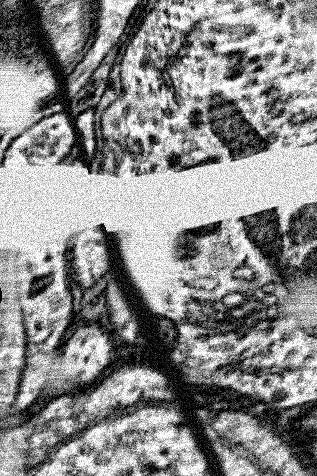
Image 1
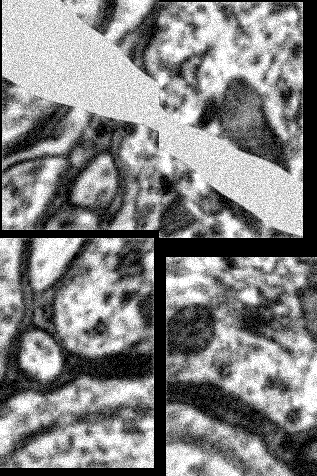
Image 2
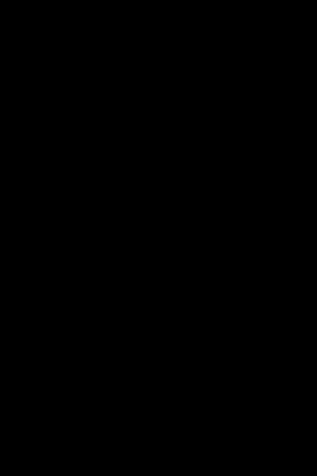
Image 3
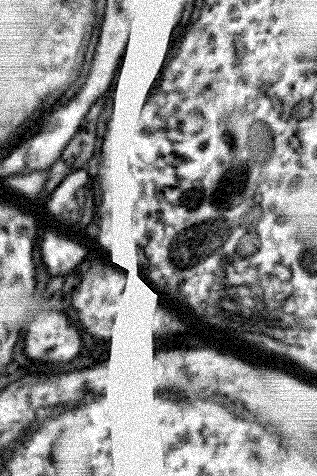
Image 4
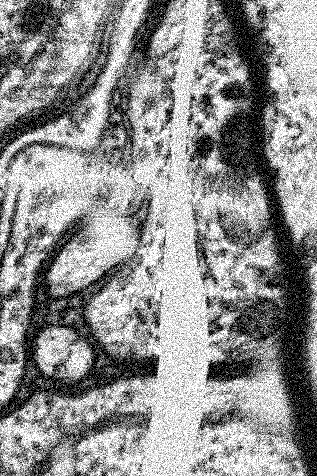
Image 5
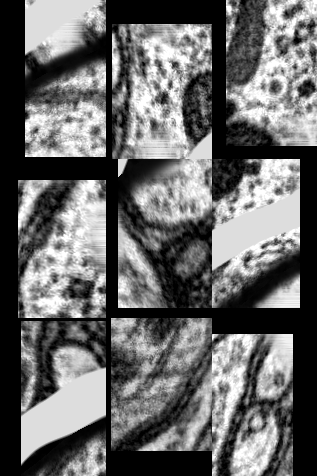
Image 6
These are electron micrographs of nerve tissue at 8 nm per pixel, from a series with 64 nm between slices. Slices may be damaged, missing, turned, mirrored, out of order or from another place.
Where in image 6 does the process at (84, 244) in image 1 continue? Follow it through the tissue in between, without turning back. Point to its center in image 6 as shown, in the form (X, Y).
(252, 456)

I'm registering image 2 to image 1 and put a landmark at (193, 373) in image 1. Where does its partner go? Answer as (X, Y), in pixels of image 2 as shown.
(221, 369)

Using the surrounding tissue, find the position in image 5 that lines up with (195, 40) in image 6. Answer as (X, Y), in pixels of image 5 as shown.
(199, 139)

